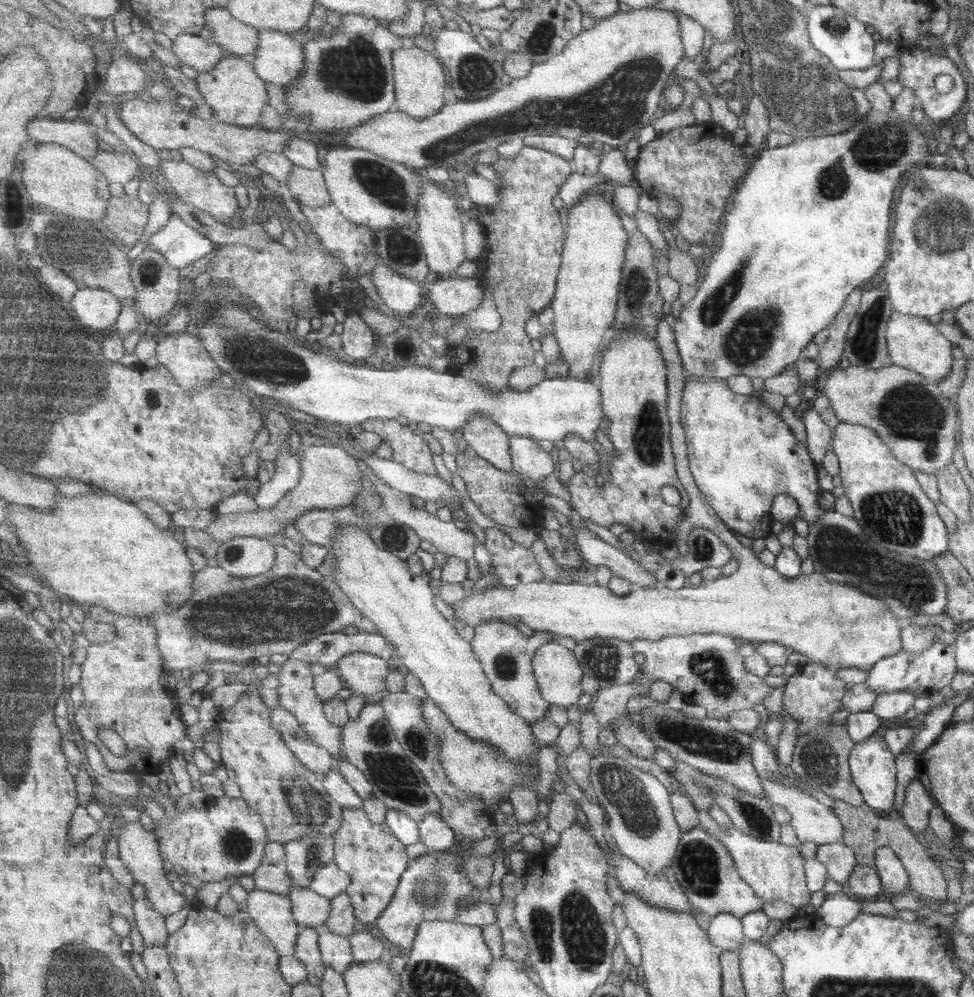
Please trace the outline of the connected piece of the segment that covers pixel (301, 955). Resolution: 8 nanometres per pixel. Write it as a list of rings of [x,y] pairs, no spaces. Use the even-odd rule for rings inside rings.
[[[313,927],[302,928],[297,939],[295,956],[303,962],[307,972],[320,980],[325,977],[326,966],[320,949],[320,934]]]

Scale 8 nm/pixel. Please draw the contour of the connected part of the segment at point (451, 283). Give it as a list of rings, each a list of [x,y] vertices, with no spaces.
[[[438,278],[427,287],[427,299],[431,300],[439,313],[455,319],[479,308],[486,292],[486,288],[481,285],[479,278]]]

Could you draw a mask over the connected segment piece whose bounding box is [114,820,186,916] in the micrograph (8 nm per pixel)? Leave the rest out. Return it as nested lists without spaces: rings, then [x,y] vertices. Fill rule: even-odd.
[[[129,821],[124,827],[118,827],[119,823],[116,824],[114,828],[114,833],[117,833],[120,840],[120,857],[121,860],[130,868],[131,874],[134,876],[136,882],[140,883],[145,890],[145,897],[148,898],[150,902],[150,906],[152,906],[155,910],[158,910],[161,914],[165,916],[171,916],[171,914],[175,914],[175,912],[179,912],[183,906],[185,906],[185,896],[183,893],[177,892],[173,885],[169,880],[165,877],[166,870],[163,868],[164,856],[162,855],[160,844],[158,839],[155,838],[154,831],[147,831],[139,821]]]

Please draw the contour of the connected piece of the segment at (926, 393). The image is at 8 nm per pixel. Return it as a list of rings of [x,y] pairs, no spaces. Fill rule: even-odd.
[[[848,365],[833,368],[818,382],[819,392],[825,395],[839,423],[859,425],[870,428],[890,450],[899,462],[911,468],[912,472],[935,474],[944,466],[951,464],[953,447],[958,440],[958,411],[951,398],[941,394],[936,383],[928,381],[920,374],[906,368],[889,365],[883,368],[865,368]]]

